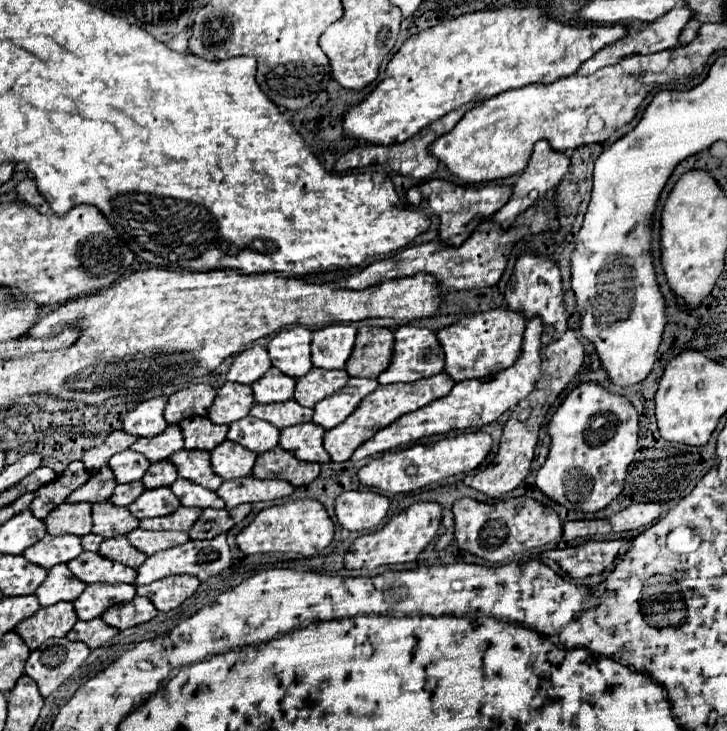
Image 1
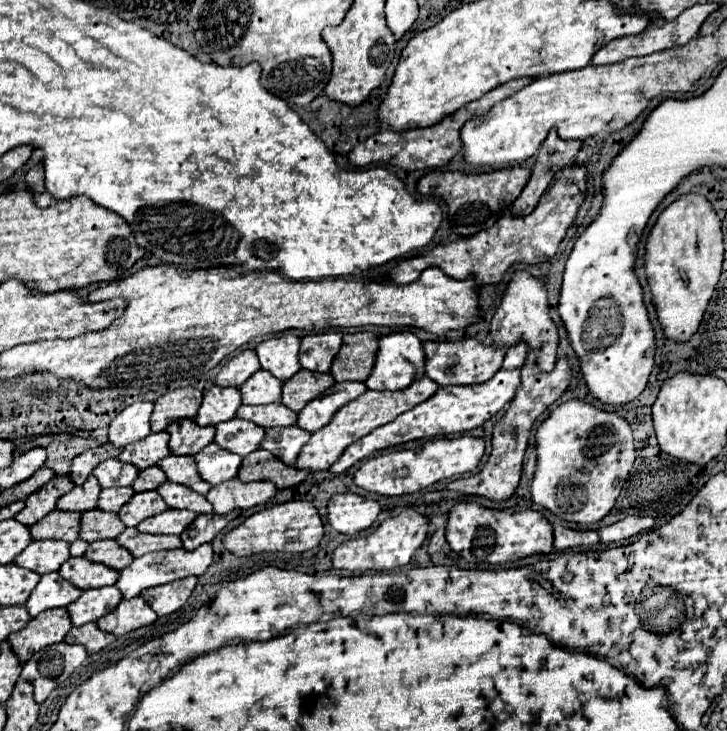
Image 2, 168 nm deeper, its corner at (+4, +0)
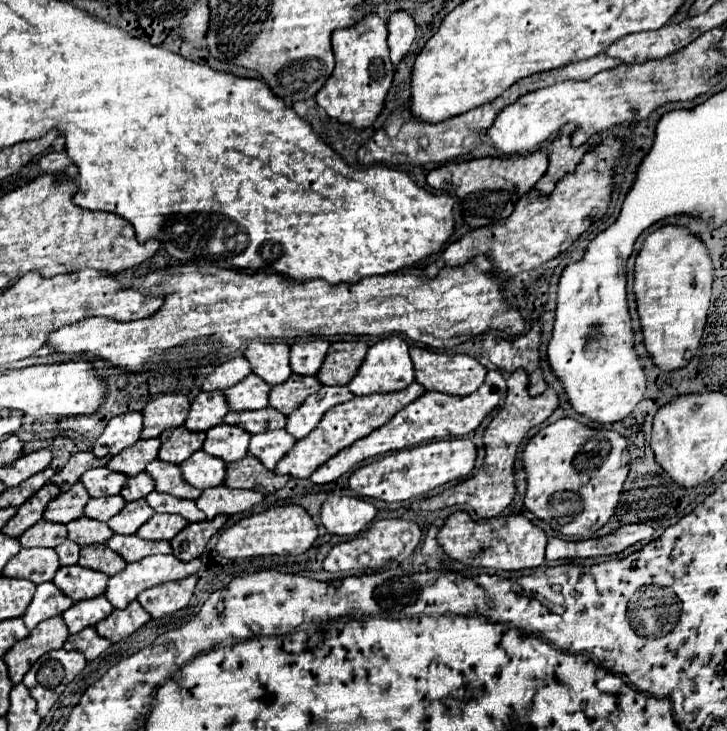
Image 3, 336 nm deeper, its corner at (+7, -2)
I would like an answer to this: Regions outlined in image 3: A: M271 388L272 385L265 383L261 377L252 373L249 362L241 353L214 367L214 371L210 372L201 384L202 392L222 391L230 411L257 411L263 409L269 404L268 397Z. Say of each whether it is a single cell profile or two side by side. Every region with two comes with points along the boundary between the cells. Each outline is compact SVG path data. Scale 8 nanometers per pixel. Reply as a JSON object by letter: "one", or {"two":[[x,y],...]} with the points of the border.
{"A":{"two":[[251,373],[236,383],[222,391]]}}

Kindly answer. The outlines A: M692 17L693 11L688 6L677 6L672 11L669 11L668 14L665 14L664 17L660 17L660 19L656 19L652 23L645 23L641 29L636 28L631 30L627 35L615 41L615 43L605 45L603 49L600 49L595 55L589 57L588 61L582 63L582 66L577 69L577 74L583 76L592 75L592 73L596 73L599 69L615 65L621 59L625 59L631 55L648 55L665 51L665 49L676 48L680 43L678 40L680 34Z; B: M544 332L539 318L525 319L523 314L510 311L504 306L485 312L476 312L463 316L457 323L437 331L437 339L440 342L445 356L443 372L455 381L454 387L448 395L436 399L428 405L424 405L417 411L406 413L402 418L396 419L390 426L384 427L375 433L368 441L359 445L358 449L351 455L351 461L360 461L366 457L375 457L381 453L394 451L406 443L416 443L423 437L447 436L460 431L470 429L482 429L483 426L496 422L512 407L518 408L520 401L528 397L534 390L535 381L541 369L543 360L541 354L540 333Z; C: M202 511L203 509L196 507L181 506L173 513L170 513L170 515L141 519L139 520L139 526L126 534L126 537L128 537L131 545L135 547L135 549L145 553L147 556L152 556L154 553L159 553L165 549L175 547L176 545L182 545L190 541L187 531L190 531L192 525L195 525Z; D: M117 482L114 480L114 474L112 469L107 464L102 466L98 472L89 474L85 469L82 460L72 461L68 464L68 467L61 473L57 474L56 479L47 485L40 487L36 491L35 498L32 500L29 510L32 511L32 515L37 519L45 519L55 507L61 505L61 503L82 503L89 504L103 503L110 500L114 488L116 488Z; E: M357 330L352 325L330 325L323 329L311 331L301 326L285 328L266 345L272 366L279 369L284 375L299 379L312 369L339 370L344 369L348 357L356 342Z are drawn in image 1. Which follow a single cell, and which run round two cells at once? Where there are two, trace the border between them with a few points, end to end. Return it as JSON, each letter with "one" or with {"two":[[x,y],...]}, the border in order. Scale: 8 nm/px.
{"A":"one","B":{"two":[[527,320],[522,335],[519,355],[509,366],[488,378],[469,378],[455,383]]},"C":{"two":[[139,525],[141,528],[149,530],[186,531]]},"D":{"two":[[91,474],[65,499],[66,501]]},"E":{"two":[[312,332],[310,358],[313,366]]}}

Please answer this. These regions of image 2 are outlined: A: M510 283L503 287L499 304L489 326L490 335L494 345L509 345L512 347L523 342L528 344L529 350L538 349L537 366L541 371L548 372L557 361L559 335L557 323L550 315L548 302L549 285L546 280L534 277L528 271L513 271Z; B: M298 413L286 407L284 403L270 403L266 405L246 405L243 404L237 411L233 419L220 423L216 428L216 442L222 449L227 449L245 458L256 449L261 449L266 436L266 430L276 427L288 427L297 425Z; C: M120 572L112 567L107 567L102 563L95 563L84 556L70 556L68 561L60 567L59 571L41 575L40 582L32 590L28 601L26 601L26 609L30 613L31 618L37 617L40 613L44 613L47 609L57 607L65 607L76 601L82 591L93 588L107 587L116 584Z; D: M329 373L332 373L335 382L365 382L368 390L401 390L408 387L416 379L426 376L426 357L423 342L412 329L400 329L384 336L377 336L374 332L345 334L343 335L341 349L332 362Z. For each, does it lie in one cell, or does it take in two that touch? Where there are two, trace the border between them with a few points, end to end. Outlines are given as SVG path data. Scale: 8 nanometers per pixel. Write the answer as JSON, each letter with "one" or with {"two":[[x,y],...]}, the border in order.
{"A":"one","B":{"two":[[235,417],[238,416],[251,420],[265,430]]},"C":{"two":[[57,572],[70,582],[82,590]]},"D":{"two":[[379,336],[373,368],[365,381]]}}

